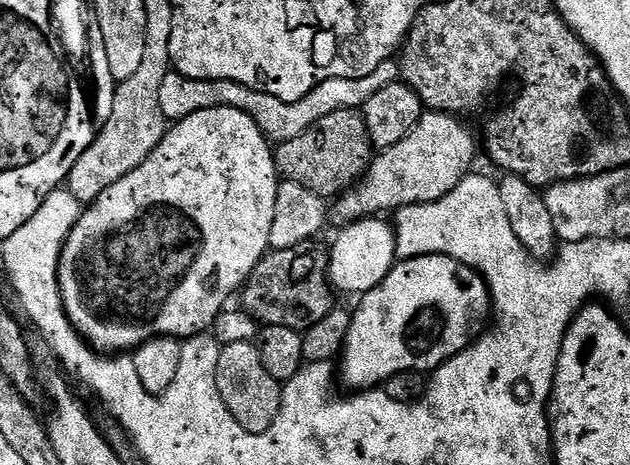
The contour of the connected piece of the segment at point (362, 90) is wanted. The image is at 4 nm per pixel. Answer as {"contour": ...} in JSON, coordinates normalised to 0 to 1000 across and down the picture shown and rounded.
{"contour":[[[617,125],[605,140],[598,140],[598,148],[586,157],[586,166],[510,174],[510,183],[503,183],[484,209],[478,209],[478,217],[454,222],[427,200],[395,191],[381,178],[343,170],[302,170],[273,148],[262,166],[262,174],[256,174],[256,243],[267,260],[283,260],[306,243],[319,243],[319,234],[346,230],[383,234],[383,243],[395,243],[395,252],[408,260],[414,286],[425,303],[441,312],[452,303],[465,303],[465,295],[478,295],[484,277],[503,269],[503,260],[510,260],[510,252],[522,252],[522,243],[535,243],[541,234],[556,239],[575,234],[579,217],[592,209],[592,200],[605,200],[611,183],[624,183],[635,176],[635,170],[632,133],[625,125]]]}

